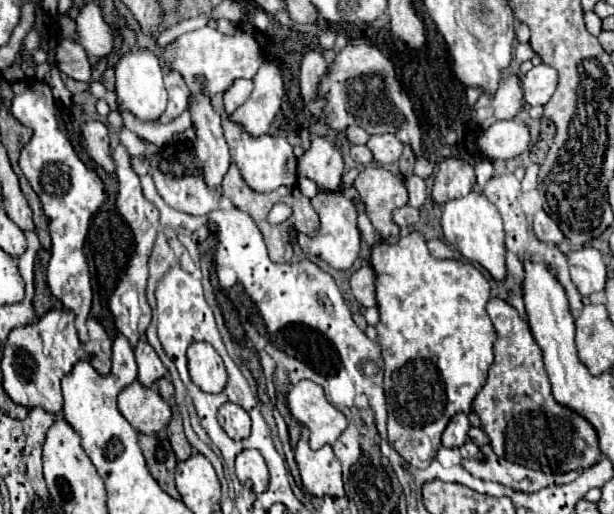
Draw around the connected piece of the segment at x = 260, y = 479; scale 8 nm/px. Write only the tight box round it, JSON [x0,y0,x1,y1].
[235,449,269,493]

